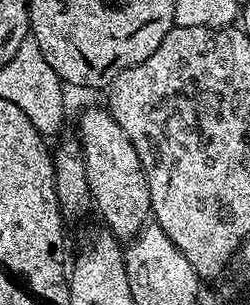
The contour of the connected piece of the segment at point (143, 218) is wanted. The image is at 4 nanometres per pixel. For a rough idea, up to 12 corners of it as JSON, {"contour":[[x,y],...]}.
{"contour":[[106,106],[80,117],[91,202],[134,239],[152,213],[149,181]]}

